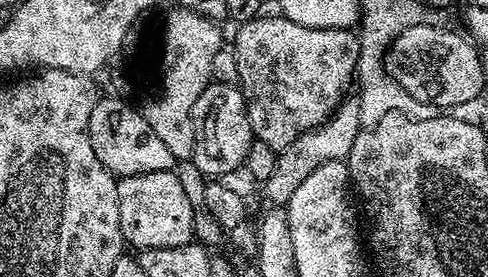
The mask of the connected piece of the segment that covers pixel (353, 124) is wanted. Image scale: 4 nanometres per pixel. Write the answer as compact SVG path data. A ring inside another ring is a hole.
M345 98L328 120L315 127L313 131L304 131L302 137L290 141L290 145L286 145L283 151L279 152L277 159L280 160L273 165L272 172L262 179L262 195L264 191L265 197L269 199L267 202L272 205L286 205L298 189L298 185L302 185L302 181L306 181L306 177L310 177L310 173L314 173L318 165L335 159L347 160L361 129L359 98Z

